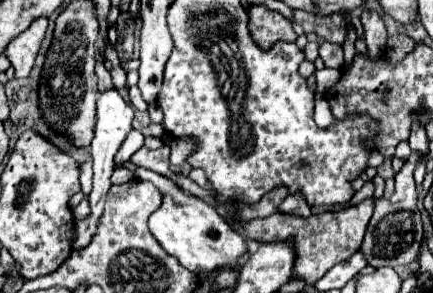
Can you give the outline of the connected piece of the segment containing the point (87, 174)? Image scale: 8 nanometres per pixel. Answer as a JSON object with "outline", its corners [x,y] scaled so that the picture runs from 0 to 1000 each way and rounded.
{"outline":[[[206,536],[196,556],[187,556],[187,597],[182,597],[182,618],[187,618],[187,652],[192,652],[196,666],[210,652],[210,611],[215,611],[215,577],[210,577],[210,563],[215,563],[210,536]]]}

